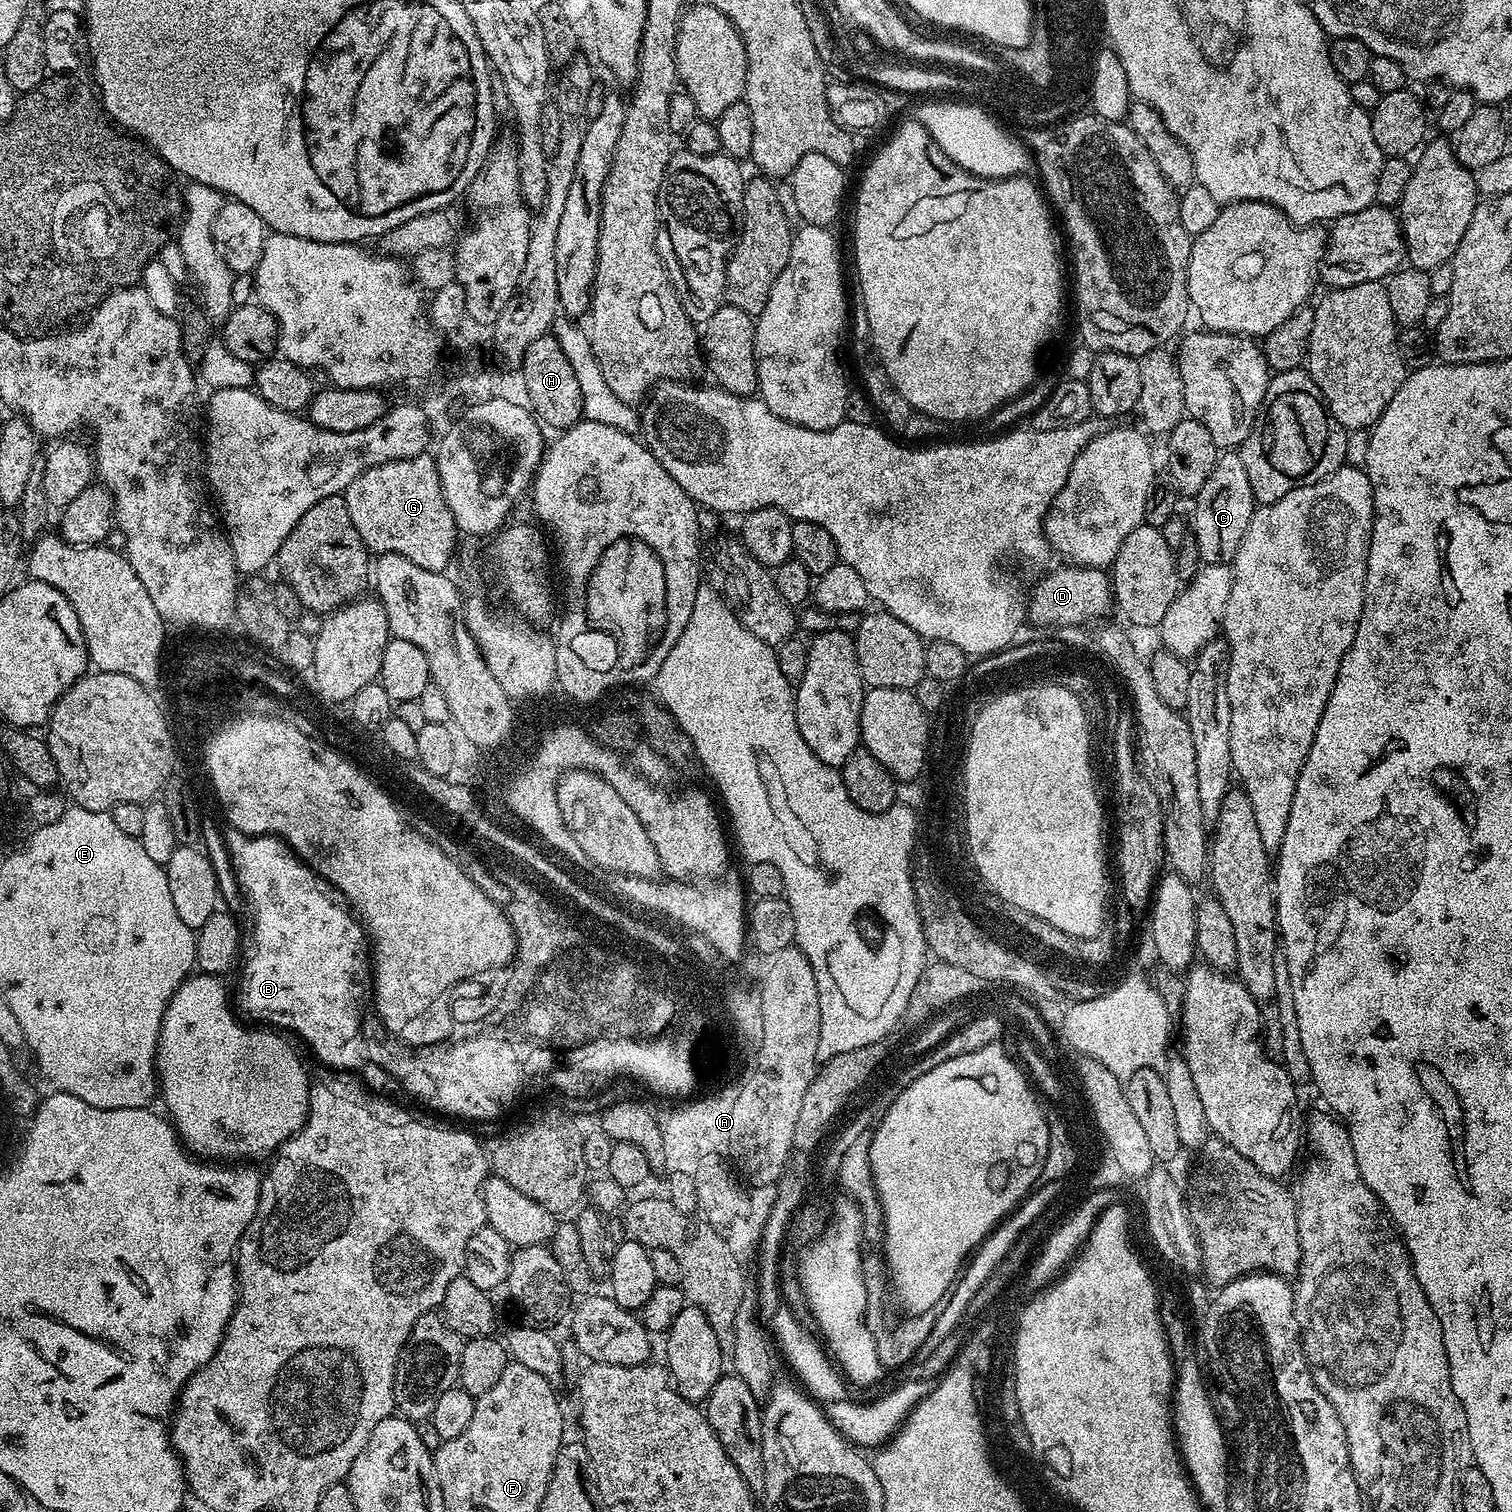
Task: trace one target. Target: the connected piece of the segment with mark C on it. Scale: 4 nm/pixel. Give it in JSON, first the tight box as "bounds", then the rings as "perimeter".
{"bounds":[1190,450,1258,564],"perimeter":[[[1228,450],[1217,455],[1214,470],[1206,478],[1206,486],[1194,498],[1196,509],[1190,516],[1190,532],[1196,536],[1200,558],[1204,564],[1228,564],[1235,558],[1238,546],[1250,526],[1252,511],[1258,506],[1246,478],[1239,451]]]}

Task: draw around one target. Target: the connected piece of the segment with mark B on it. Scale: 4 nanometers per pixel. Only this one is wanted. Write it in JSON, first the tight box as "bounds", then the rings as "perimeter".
{"bounds":[223,827,365,1070],"perimeter":[[[234,827],[227,829],[223,843],[226,845],[232,868],[238,883],[248,889],[257,920],[257,950],[249,961],[243,961],[244,973],[240,976],[240,1004],[256,1020],[276,1020],[275,1027],[289,1028],[305,1040],[307,1047],[318,1048],[315,1059],[329,1064],[332,1070],[356,1068],[364,1064],[365,1046],[356,1022],[328,1022],[318,1016],[318,990],[324,990],[324,1000],[342,1000],[348,992],[348,982],[330,982],[336,976],[334,968],[340,968],[342,958],[348,956],[348,944],[354,944],[358,936],[353,909],[335,886],[323,880],[314,869],[308,867],[283,840],[275,836],[249,836]]]}

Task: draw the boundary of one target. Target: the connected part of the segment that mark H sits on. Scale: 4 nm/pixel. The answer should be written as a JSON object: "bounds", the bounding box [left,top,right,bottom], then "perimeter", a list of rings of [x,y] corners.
{"bounds":[519,334,584,430],"perimeter":[[[551,334],[534,338],[534,342],[526,346],[526,354],[519,371],[524,372],[527,403],[545,425],[553,424],[556,430],[567,430],[581,420],[584,414],[582,386],[578,386],[578,378],[574,375],[574,366],[570,366],[570,358],[562,354],[562,346],[558,346],[558,342]]]}

